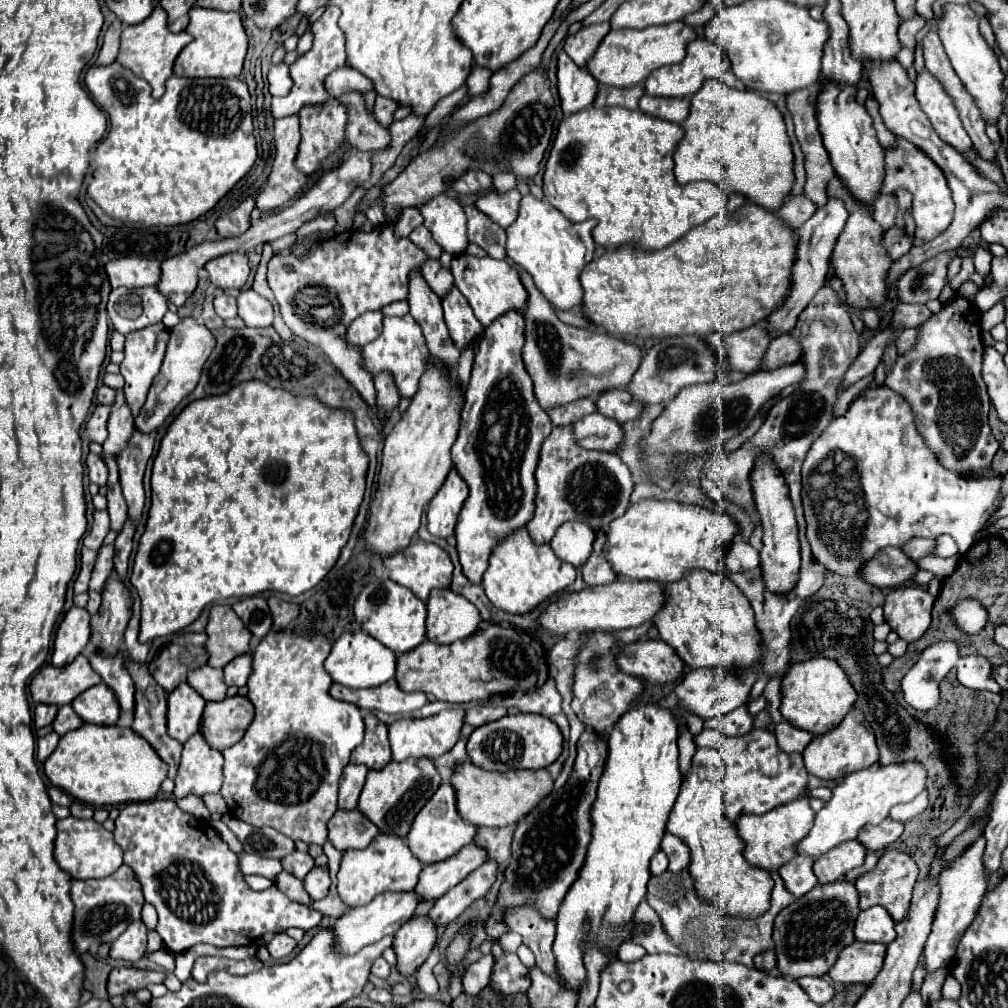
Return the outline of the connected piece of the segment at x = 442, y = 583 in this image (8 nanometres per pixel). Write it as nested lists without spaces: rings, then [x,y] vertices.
[[[415,539],[405,551],[399,551],[393,557],[385,559],[385,567],[395,583],[401,583],[403,587],[411,589],[421,601],[427,601],[431,589],[447,589],[453,573],[453,563],[449,555],[435,543],[425,543],[421,539]]]

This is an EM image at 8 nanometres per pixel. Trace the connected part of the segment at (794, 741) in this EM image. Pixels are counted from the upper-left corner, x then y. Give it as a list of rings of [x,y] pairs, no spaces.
[[[787,721],[777,723],[775,737],[777,737],[777,743],[779,743],[781,751],[785,751],[785,753],[793,753],[793,751],[801,753],[807,747],[807,743],[813,739],[813,735],[809,731],[793,727]]]

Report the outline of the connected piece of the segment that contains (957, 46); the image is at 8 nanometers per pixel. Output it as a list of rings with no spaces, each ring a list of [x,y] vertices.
[[[945,5],[945,13],[937,31],[957,77],[963,81],[967,93],[971,93],[975,105],[983,115],[983,121],[987,125],[997,125],[999,115],[1003,115],[1003,99],[1007,99],[1007,91],[1003,89],[1005,75],[999,67],[993,49],[985,43],[985,39],[979,33],[977,15],[967,5]]]

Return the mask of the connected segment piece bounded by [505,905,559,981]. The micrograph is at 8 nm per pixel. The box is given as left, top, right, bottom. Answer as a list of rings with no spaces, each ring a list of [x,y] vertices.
[[[513,907],[505,911],[507,925],[523,937],[523,945],[527,945],[535,959],[537,967],[543,967],[551,979],[559,981],[559,973],[555,971],[555,955],[551,951],[555,939],[555,921],[543,919],[533,907]]]

